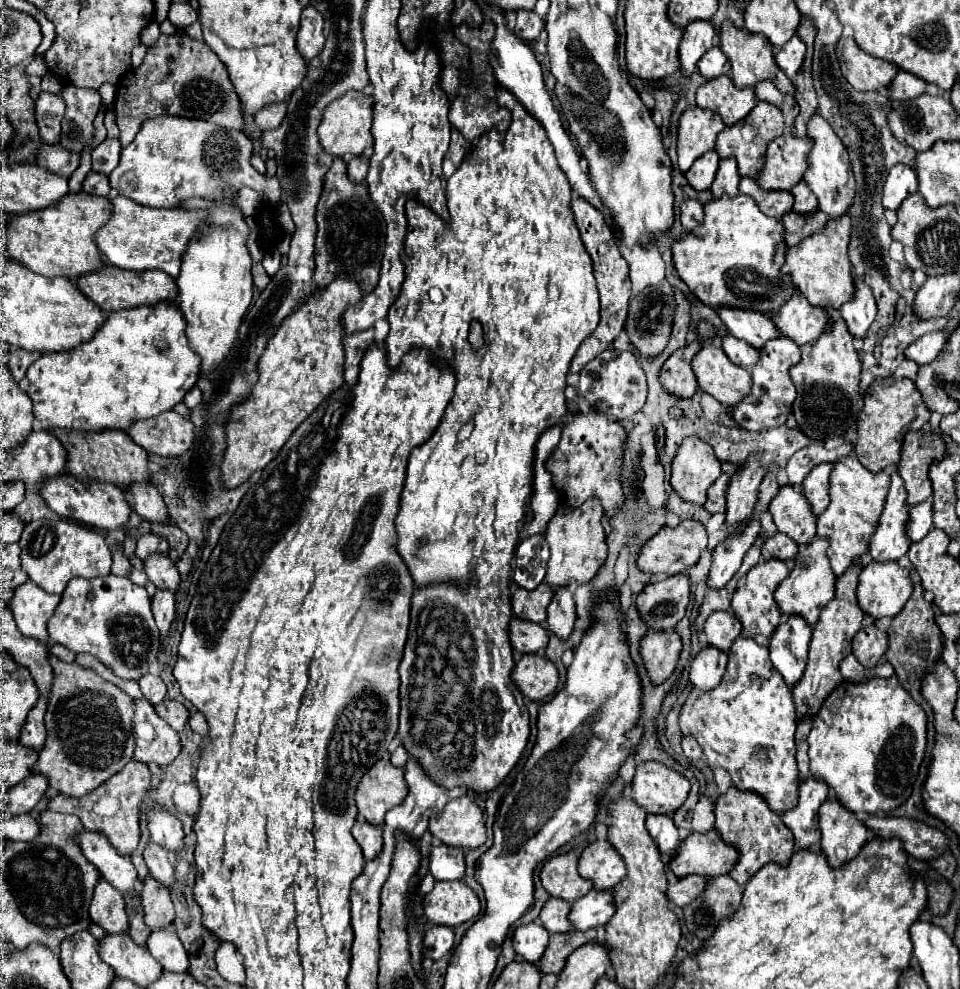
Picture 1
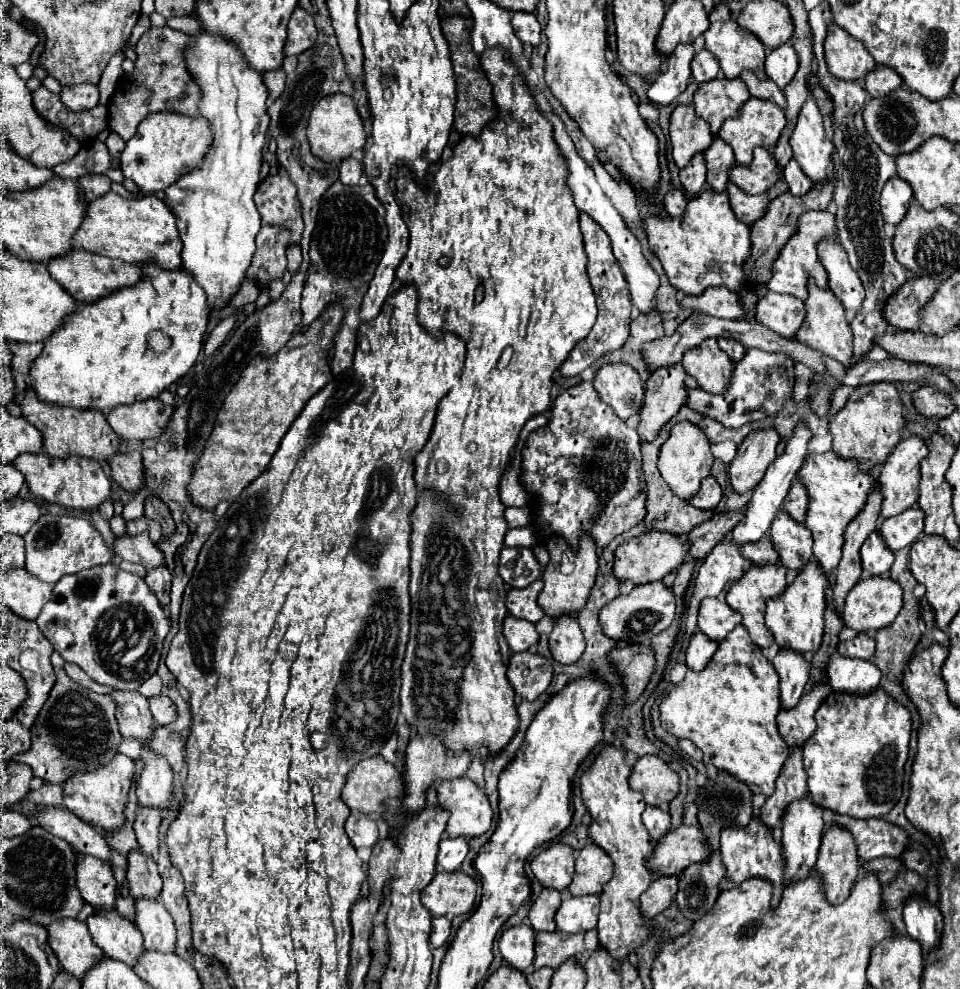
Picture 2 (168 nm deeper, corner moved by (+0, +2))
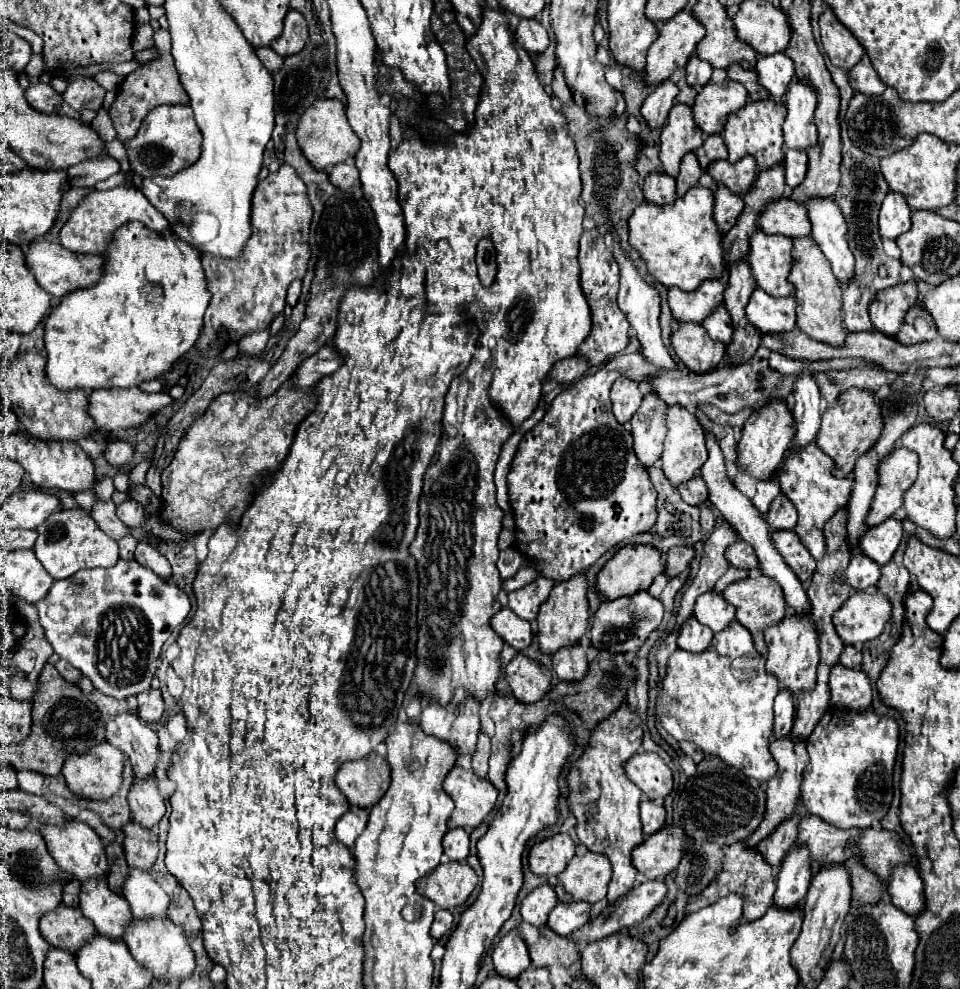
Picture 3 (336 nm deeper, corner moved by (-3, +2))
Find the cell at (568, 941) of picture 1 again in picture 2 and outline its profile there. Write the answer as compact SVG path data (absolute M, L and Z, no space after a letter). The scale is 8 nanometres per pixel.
M537 932L535 934L535 968L559 968L565 960L583 952L583 934L565 934L565 932Z

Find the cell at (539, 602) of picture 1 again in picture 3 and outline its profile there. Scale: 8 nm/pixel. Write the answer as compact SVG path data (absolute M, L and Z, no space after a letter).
M539 577L532 584L514 590L508 594L508 608L514 610L520 618L524 620L536 620L538 616L538 608L544 603L555 582L545 577Z

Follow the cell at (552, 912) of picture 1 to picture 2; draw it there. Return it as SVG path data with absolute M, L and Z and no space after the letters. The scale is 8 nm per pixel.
M543 888L543 892L537 896L529 910L529 922L535 932L553 932L555 930L555 912L561 904L559 890Z

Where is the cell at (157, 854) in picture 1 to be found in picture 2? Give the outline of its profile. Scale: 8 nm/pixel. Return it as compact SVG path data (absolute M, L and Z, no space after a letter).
M141 806L137 808L133 828L135 828L135 834L137 834L139 848L147 856L155 856L155 852L159 848L159 822L161 822L159 810L141 808Z

